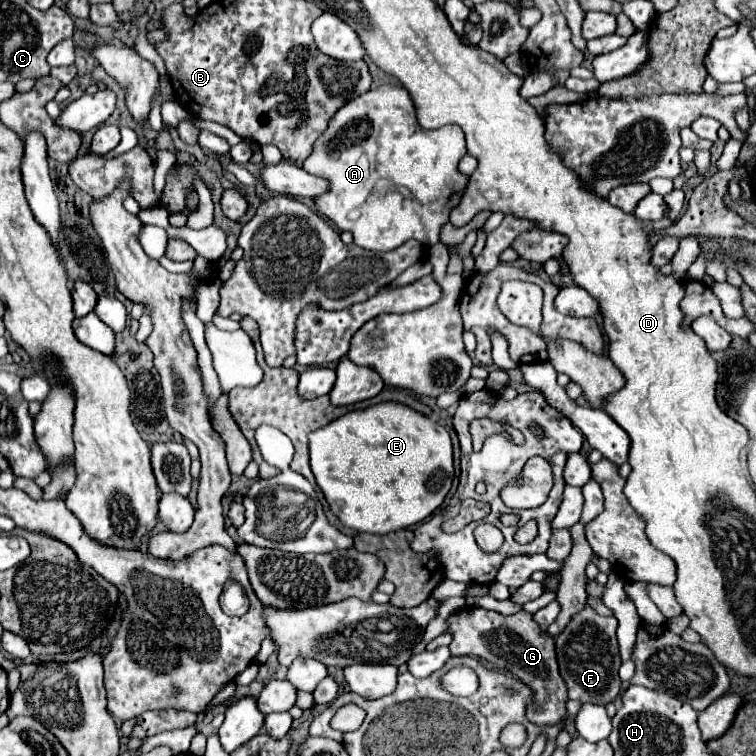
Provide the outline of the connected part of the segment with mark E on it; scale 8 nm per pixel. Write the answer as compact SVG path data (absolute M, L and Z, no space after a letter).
M385 401L361 411L351 411L309 435L311 471L337 519L359 533L385 535L427 519L445 499L453 483L451 437L435 419L415 409Z

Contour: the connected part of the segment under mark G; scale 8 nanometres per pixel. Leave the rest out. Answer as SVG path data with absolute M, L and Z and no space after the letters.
M463 607L455 615L449 617L449 631L453 633L453 641L449 645L451 655L471 655L471 657L491 661L499 669L511 671L517 679L521 679L527 687L533 689L535 697L527 707L527 719L531 719L533 723L539 723L539 725L551 725L551 723L559 723L565 717L567 689L565 689L565 683L559 675L559 667L557 667L557 659L555 659L555 643L553 643L553 637L549 637L531 619L531 613L519 611L515 615L505 617L505 615L499 615L497 611L489 611L489 609L481 609L481 607Z

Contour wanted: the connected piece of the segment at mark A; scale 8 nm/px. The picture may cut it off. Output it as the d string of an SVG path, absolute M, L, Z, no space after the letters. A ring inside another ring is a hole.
M381 85L377 89L369 89L367 93L351 99L331 117L327 131L315 141L313 153L305 159L303 169L307 173L321 175L329 179L329 183L333 183L333 191L327 191L327 195L321 195L315 201L317 211L321 215L329 217L339 227L339 231L349 231L353 235L353 243L363 249L393 251L395 247L403 245L409 239L417 239L419 243L427 247L439 241L439 229L443 223L449 221L449 211L453 209L451 205L463 195L467 187L467 177L457 171L457 163L465 153L467 153L465 139L459 127L449 125L449 127L433 129L433 131L421 129L407 89L401 85ZM373 103L381 103L381 111L391 111L391 119L387 121ZM379 179L387 179L387 181L393 181L395 185L407 187L411 197L405 197L401 193L387 193L387 195L381 195L377 201L369 201L373 187Z

